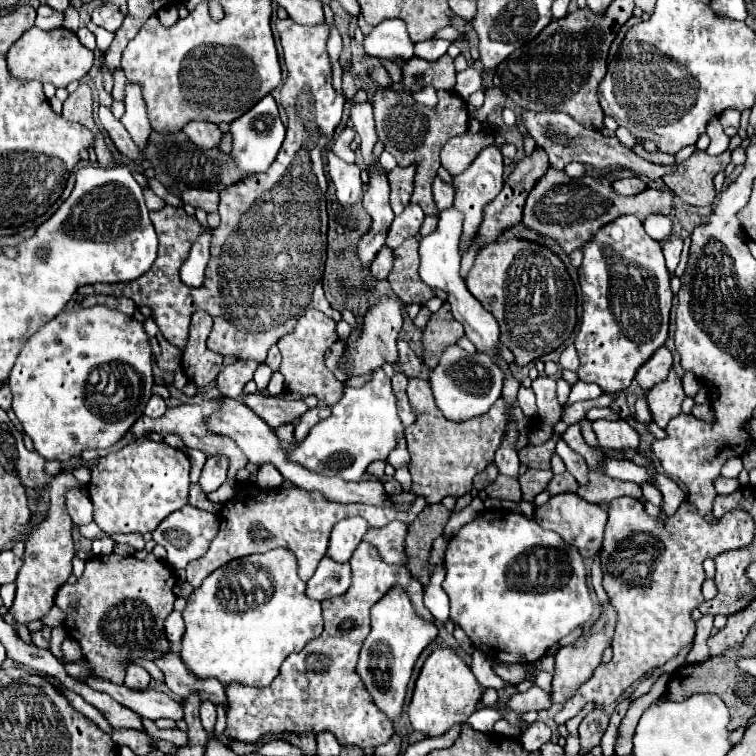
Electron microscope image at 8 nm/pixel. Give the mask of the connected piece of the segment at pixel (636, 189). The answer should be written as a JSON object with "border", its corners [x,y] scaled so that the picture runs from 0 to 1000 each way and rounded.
{"border":[[[832,233],[832,235],[821,235],[821,238],[813,238],[811,241],[811,249],[816,251],[816,257],[824,257],[824,259],[837,259],[837,257],[845,257],[856,249],[856,243],[845,235],[845,233]]]}

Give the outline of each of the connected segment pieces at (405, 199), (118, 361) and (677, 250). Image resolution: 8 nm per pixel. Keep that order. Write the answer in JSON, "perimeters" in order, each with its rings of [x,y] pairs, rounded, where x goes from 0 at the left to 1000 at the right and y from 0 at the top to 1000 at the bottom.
{"perimeters":[[[[520,222],[512,228],[512,238],[517,243],[517,275],[522,283],[530,283],[541,270],[541,259],[546,254],[546,222]]],[[[144,405],[94,407],[75,415],[30,458],[12,495],[17,545],[60,608],[91,608],[110,595],[147,593],[187,553],[202,513],[202,468],[189,429]]],[[[885,315],[877,325],[877,336],[882,344],[882,357],[890,362],[896,349],[898,349],[898,339],[901,339],[901,328],[903,328],[903,317],[901,315]]]]}

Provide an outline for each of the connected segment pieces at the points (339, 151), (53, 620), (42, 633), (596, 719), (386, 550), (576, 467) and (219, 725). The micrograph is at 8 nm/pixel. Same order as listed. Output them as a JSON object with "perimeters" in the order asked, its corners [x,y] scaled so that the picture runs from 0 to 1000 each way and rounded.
{"perimeters":[[[[456,169],[456,172],[451,172],[451,177],[446,180],[446,185],[440,188],[440,201],[443,201],[443,206],[454,209],[456,214],[470,214],[470,201],[462,196],[467,180],[470,180],[470,175],[467,175],[464,169]]],[[[71,800],[67,804],[67,810],[60,815],[60,817],[54,817],[62,828],[67,828],[67,831],[75,831],[75,828],[81,828],[83,823],[86,823],[86,810]]],[[[57,831],[57,833],[52,833],[52,836],[41,836],[41,847],[44,847],[44,852],[46,854],[52,854],[52,857],[62,857],[65,860],[65,847],[67,847],[67,831]]],[[[787,937],[784,942],[779,942],[769,960],[766,960],[766,976],[769,976],[769,997],[776,997],[784,987],[795,984],[795,976],[803,966],[806,958],[806,944],[795,937]]],[[[519,689],[507,698],[488,698],[483,714],[499,722],[504,738],[512,746],[536,746],[536,710],[540,694],[530,689]]],[[[739,582],[739,587],[737,587],[737,601],[745,606],[750,624],[755,624],[766,635],[766,640],[776,640],[776,622],[779,619],[776,619],[774,608],[763,598],[758,598],[745,582]]],[[[294,933],[286,934],[287,954],[283,963],[283,976],[290,979],[290,975],[295,971],[299,963],[299,938]]]]}

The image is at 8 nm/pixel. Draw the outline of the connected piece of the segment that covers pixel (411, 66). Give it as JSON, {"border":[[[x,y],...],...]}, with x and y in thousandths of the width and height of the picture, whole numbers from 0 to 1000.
{"border":[[[594,71],[583,74],[575,82],[565,82],[557,77],[544,77],[530,87],[533,95],[533,119],[536,122],[554,122],[562,114],[573,114],[581,119],[599,119],[602,114],[602,87]]]}

